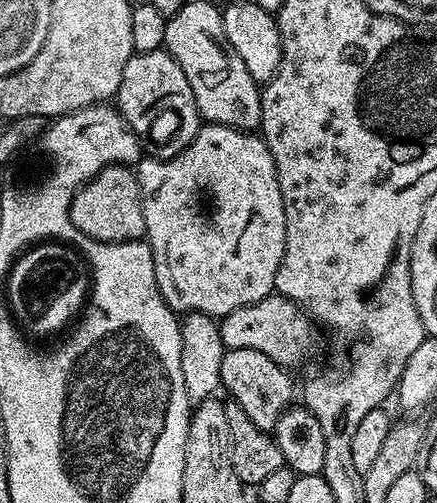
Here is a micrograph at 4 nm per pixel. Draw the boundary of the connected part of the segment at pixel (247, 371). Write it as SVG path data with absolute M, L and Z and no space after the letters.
M244 348L226 349L221 358L221 385L231 395L230 399L253 418L253 426L262 432L274 433L281 414L292 407L291 400L292 373L282 368L273 358L265 358L261 350L245 350Z

